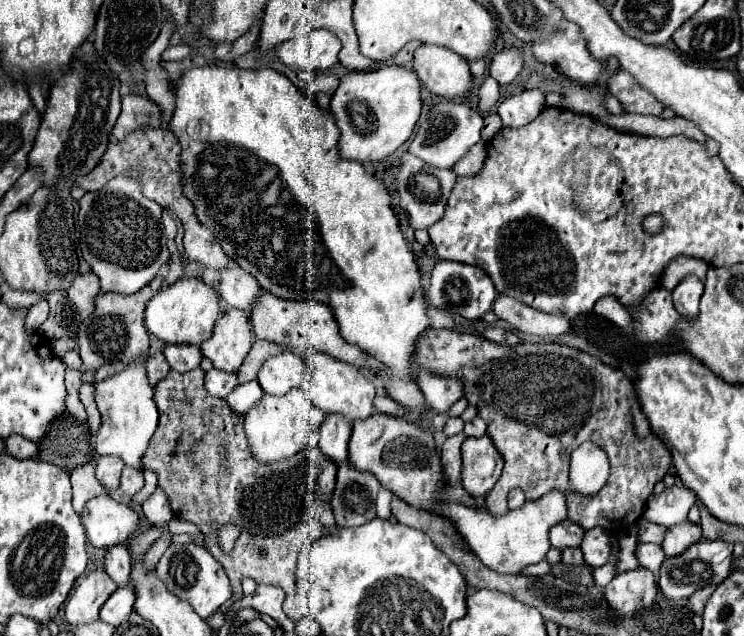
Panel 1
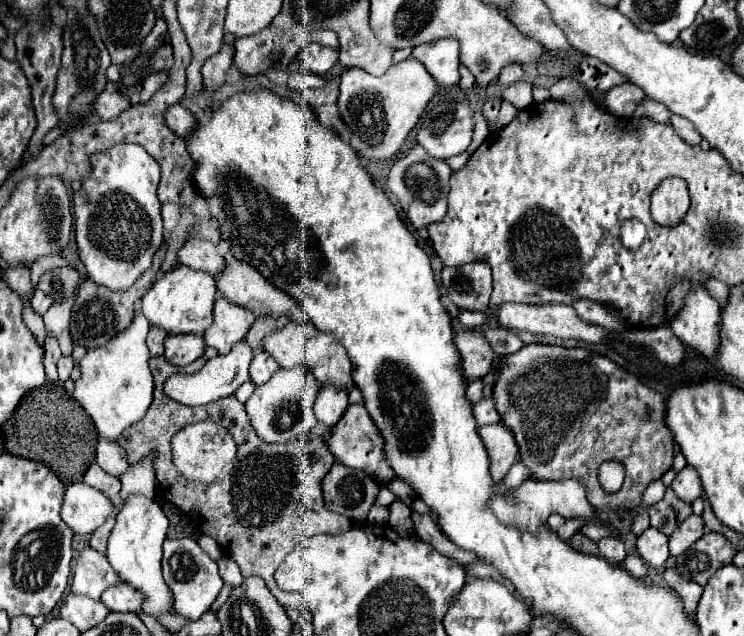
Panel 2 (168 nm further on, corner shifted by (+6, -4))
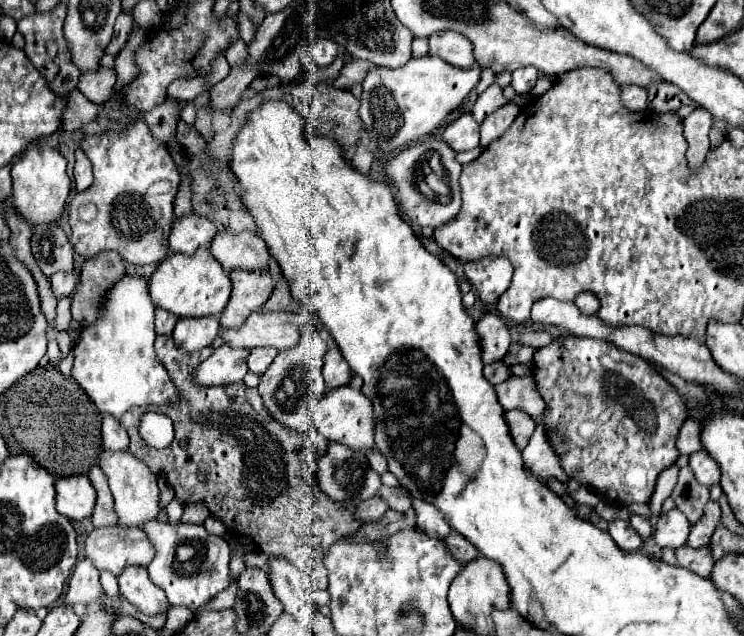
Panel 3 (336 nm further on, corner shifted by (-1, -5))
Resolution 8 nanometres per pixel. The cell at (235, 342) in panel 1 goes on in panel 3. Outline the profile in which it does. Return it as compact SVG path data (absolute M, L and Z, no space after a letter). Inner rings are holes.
M234 271L230 273L232 293L230 301L220 317L220 327L240 329L248 313L258 311L270 297L274 289L272 273L254 273L254 271Z

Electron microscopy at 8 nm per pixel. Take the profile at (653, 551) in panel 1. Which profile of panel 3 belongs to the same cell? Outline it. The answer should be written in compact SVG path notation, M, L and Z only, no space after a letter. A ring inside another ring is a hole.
M672 509L668 515L662 515L658 519L652 537L660 549L670 547L670 549L678 551L686 543L688 533L690 533L688 519L678 509Z

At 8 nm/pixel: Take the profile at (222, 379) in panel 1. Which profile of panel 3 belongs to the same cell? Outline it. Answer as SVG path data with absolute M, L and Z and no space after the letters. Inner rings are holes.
M222 345L214 351L212 357L196 367L196 373L192 373L192 381L196 381L196 385L240 383L248 373L248 353L250 349L232 349L230 345Z

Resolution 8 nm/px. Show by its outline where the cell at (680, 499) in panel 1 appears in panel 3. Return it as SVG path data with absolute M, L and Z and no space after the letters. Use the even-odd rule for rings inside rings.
M696 451L690 455L690 471L694 473L696 481L704 487L710 487L720 481L720 467L718 463L706 453L706 451Z

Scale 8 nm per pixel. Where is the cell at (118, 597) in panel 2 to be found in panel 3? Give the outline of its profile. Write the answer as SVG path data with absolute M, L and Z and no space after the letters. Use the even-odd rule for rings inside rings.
M144 567L124 569L124 573L118 577L118 585L120 585L120 595L148 615L164 613L168 609L168 599L164 589L160 589L148 579Z

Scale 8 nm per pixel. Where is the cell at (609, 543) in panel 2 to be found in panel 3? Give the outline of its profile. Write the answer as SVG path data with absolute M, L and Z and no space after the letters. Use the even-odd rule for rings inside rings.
M612 521L608 523L608 535L616 541L616 545L620 545L620 549L624 551L636 551L642 545L640 535L630 527L628 521Z

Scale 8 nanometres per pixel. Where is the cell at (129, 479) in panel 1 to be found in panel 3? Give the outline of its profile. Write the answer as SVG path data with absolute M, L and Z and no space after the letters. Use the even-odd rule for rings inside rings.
M104 415L102 419L102 443L106 451L128 451L130 437L124 433L120 421L116 421L110 415Z

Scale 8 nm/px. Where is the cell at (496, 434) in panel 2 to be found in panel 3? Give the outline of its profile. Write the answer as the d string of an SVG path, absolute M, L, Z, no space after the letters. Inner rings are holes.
M510 411L504 415L512 433L512 439L516 441L516 447L522 451L528 445L528 439L532 435L532 431L536 429L536 423L530 415L522 413L522 411Z

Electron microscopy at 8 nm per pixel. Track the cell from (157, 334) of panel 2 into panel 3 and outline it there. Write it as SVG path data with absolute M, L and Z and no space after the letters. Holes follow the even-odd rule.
M156 309L156 333L158 335L172 335L178 317L172 313L164 313L164 309Z

